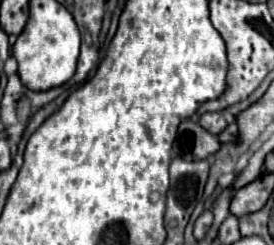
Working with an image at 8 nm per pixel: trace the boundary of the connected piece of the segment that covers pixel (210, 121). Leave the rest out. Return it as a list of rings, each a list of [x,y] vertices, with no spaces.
[[[203,113],[199,123],[201,123],[203,129],[211,131],[211,135],[215,135],[215,137],[219,137],[219,133],[227,127],[227,121],[221,113]]]

